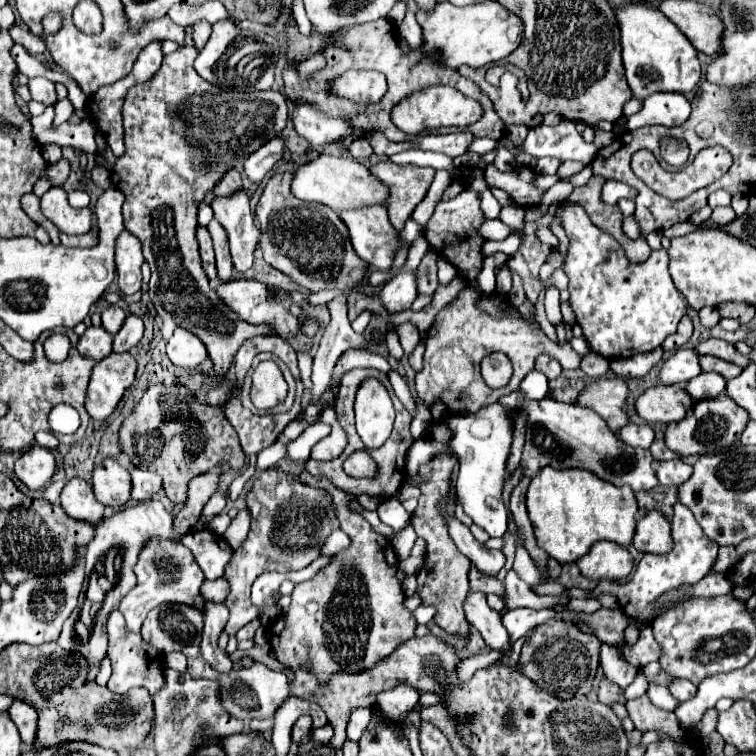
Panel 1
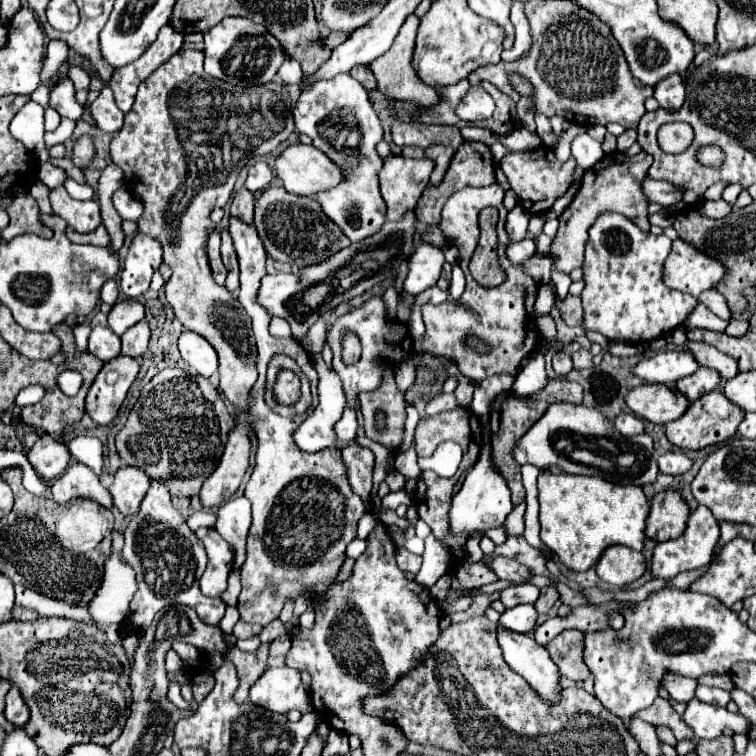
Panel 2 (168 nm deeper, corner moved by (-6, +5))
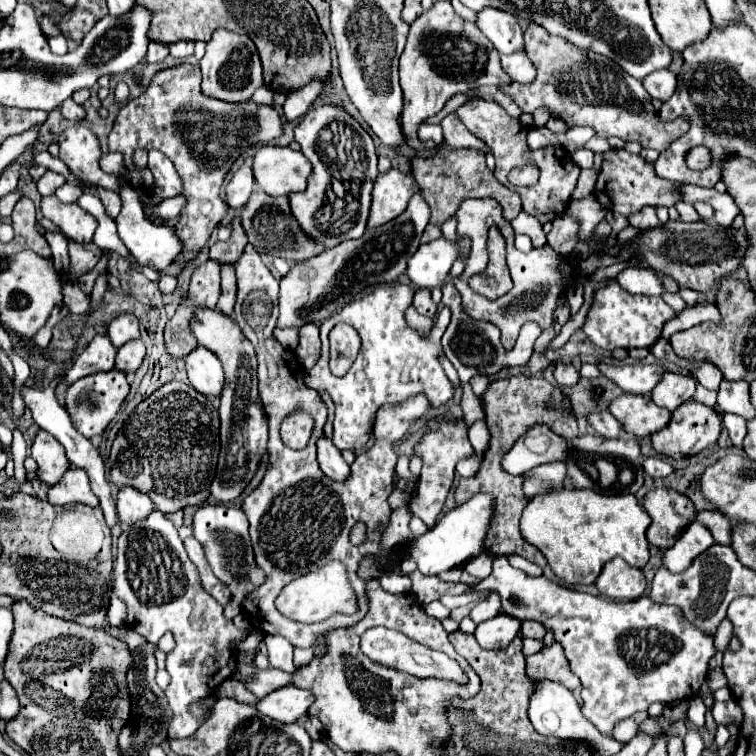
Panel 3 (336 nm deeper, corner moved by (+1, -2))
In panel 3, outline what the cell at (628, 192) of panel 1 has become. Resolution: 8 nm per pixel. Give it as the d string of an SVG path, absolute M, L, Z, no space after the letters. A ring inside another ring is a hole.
M685 184L683 192L685 192L687 202L703 200L703 202L711 204L715 208L715 220L723 228L729 228L733 224L735 216L739 214L739 208L737 208L735 200L727 192L721 194L715 188L699 188L699 186L689 186L689 184Z

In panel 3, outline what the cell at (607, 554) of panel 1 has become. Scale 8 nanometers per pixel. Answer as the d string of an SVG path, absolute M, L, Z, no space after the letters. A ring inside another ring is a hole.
M613 558L605 564L595 586L611 600L637 600L643 596L647 582L639 568L629 566L621 558Z

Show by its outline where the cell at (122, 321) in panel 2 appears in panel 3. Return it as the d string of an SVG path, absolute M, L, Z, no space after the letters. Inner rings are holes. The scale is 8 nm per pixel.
M119 314L109 324L109 338L115 348L121 348L123 344L139 338L139 320L135 314Z

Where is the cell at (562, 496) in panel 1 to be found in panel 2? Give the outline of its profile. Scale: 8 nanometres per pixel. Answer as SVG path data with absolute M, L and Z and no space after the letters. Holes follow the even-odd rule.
M542 471L538 477L538 501L540 501L540 539L544 541L546 547L550 547L558 555L558 559L566 567L574 571L586 571L594 567L602 551L610 545L626 545L636 551L640 551L644 545L644 521L648 517L650 505L642 487L638 485L616 485L600 477Z

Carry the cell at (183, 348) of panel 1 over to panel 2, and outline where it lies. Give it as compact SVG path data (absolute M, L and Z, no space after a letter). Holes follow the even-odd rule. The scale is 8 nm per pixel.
M182 331L178 339L178 349L182 359L202 377L212 377L218 369L218 357L214 353L214 347L204 339L198 337L194 331Z

